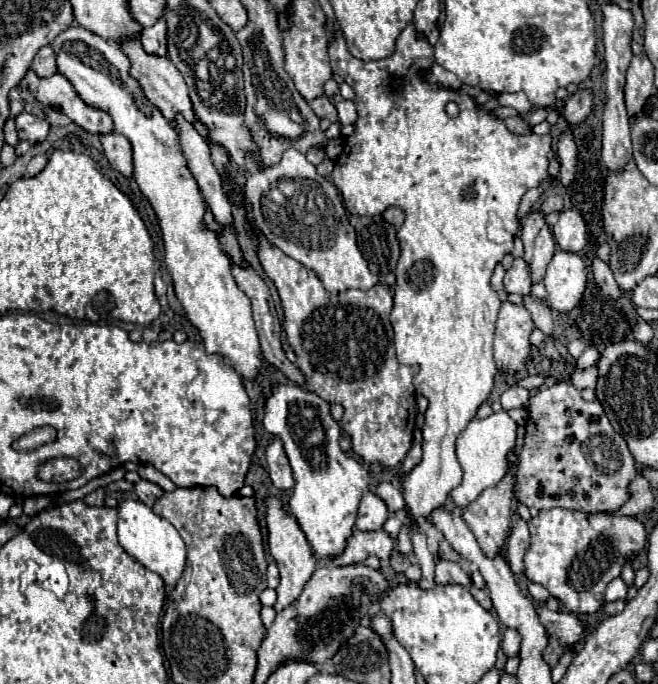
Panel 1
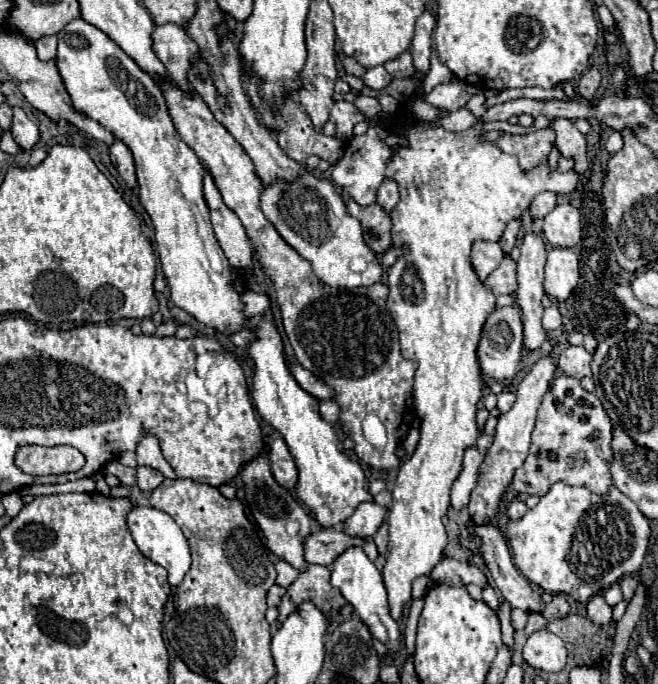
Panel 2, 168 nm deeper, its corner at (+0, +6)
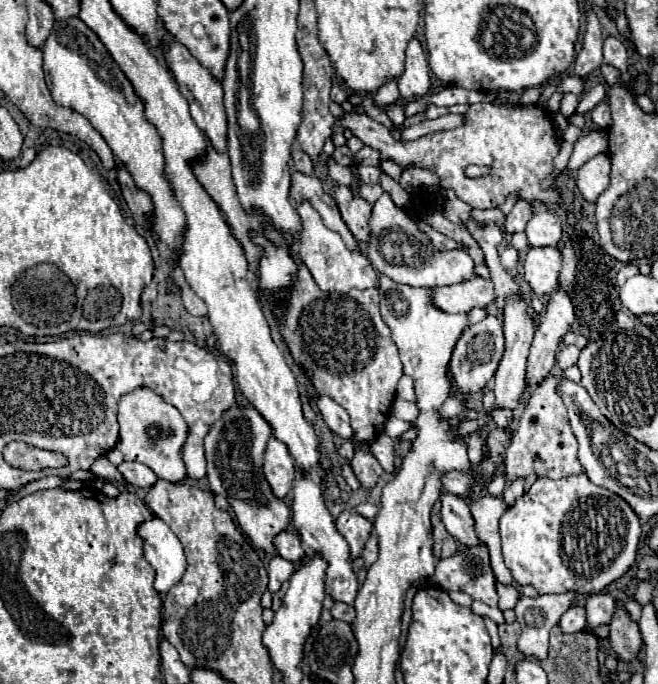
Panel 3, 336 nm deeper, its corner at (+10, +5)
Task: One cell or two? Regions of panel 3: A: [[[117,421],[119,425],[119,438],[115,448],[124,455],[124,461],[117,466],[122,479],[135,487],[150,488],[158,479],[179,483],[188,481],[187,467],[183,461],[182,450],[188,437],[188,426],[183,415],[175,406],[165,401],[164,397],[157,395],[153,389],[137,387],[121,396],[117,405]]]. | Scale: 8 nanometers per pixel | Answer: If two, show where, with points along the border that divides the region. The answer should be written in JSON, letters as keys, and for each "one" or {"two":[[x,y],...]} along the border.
{"A":{"two":[[124,460],[141,462],[148,466],[158,478]]}}

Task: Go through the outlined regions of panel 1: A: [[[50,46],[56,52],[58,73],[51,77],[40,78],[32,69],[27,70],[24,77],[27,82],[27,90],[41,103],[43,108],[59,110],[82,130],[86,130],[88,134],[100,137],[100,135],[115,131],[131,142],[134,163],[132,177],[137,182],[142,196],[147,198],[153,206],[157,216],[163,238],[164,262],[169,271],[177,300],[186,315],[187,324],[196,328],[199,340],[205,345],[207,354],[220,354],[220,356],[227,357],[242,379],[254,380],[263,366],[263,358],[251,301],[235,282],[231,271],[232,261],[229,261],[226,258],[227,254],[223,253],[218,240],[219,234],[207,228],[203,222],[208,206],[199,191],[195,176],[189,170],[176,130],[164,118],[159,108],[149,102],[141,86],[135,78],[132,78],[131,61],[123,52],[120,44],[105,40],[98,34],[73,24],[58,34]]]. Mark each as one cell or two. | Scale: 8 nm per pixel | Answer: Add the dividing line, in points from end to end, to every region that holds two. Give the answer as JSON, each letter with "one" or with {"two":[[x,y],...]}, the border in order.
{"A":{"two":[[58,73],[71,84],[74,92],[84,103],[109,115],[112,130]]}}

